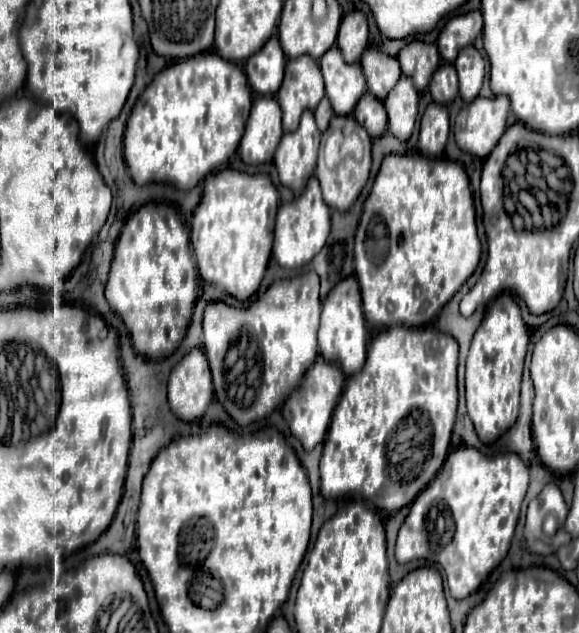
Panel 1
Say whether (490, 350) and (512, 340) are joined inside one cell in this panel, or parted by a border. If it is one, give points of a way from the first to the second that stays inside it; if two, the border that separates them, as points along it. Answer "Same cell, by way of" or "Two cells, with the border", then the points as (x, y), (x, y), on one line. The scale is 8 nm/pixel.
Same cell, by way of (492, 342)

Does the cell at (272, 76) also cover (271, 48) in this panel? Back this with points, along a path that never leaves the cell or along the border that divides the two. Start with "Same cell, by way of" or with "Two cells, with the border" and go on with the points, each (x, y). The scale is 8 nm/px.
Same cell, by way of (273, 63)

